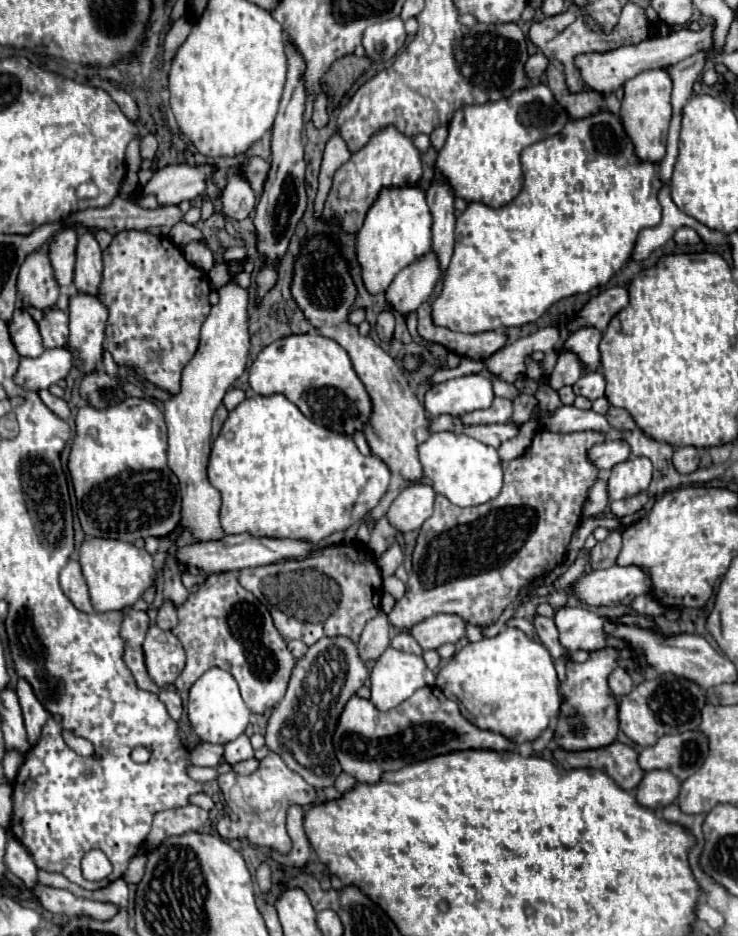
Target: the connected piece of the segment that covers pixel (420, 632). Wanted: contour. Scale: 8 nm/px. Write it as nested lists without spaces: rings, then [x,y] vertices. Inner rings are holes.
[[[453,614],[431,616],[411,628],[411,636],[423,650],[435,650],[447,642],[457,642],[465,634],[465,622]]]

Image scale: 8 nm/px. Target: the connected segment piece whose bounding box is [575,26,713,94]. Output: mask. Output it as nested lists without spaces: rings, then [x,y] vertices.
[[[705,26],[699,32],[681,28],[681,30],[671,32],[669,36],[663,36],[663,38],[653,36],[639,44],[621,46],[621,48],[607,50],[607,52],[579,54],[575,58],[575,68],[579,70],[585,88],[599,92],[599,94],[611,94],[611,92],[617,92],[621,86],[625,86],[625,82],[631,80],[633,76],[637,76],[639,72],[653,70],[653,68],[669,68],[699,50],[713,50],[713,26]]]

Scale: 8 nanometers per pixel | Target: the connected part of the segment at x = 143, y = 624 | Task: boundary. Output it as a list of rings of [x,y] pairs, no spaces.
[[[129,610],[125,614],[123,626],[121,626],[121,636],[125,640],[125,664],[131,668],[137,686],[141,690],[147,692],[155,692],[159,694],[161,688],[149,678],[147,674],[147,666],[145,666],[145,654],[143,654],[143,638],[149,630],[149,616],[147,612],[139,612],[139,610]]]

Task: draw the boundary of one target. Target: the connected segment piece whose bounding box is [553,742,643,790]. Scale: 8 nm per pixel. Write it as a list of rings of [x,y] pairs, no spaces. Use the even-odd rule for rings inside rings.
[[[621,742],[585,752],[565,752],[563,748],[555,748],[553,756],[559,764],[569,768],[603,768],[603,772],[623,790],[633,790],[643,778],[643,770],[637,764],[637,750]]]

